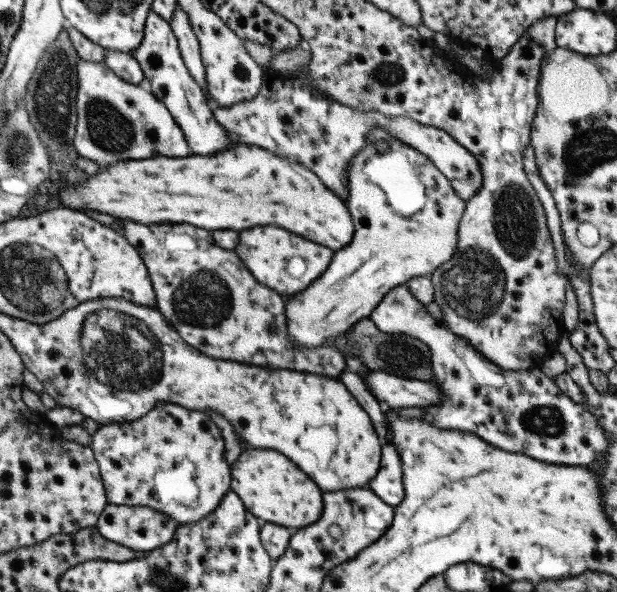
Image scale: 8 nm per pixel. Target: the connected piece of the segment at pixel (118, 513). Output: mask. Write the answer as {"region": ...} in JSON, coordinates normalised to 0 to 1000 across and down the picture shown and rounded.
{"region":[[[173,851],[159,872],[152,887],[159,900],[191,921],[212,927],[216,932],[237,932],[261,922],[274,921],[287,890],[285,880],[250,860],[222,855],[214,858],[201,853]]]}

